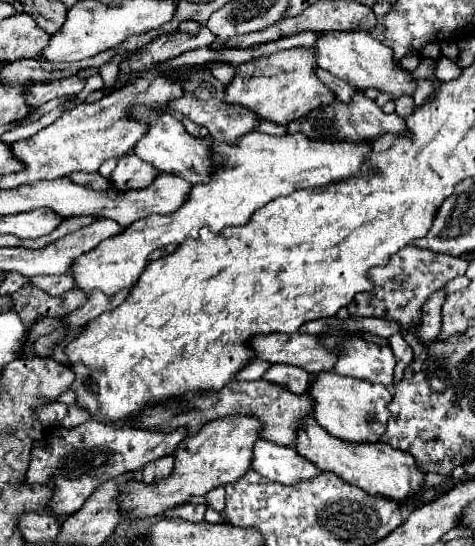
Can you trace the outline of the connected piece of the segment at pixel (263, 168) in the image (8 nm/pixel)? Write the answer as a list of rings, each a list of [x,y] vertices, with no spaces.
[[[252,131],[234,145],[214,143],[212,151],[220,169],[208,183],[194,185],[190,199],[176,213],[138,219],[120,235],[114,235],[92,251],[80,255],[68,273],[72,275],[74,285],[84,293],[98,289],[106,295],[114,295],[138,281],[148,263],[148,255],[154,249],[162,249],[170,243],[180,245],[188,237],[198,237],[202,227],[218,233],[230,225],[244,225],[256,209],[280,195],[344,181],[346,177],[356,177],[370,155],[370,139],[332,141],[310,139],[304,133],[268,135]]]

